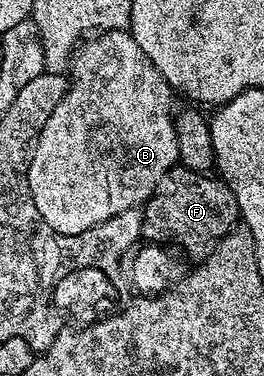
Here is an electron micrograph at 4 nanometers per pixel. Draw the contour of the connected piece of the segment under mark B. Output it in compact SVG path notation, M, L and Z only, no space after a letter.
M108 29L84 40L76 48L69 62L67 93L61 99L61 103L57 103L57 107L53 107L53 111L37 139L37 147L33 151L27 168L29 191L33 195L33 203L37 203L37 211L41 215L41 219L45 219L45 223L49 223L49 227L53 227L53 231L57 231L61 235L81 235L85 231L113 219L114 216L121 215L123 211L142 206L148 199L155 196L157 190L164 184L165 178L172 169L176 168L179 160L175 113L173 112L176 108L175 100L177 97L171 84L163 78L161 71L157 71L157 67L153 67L153 63L149 63L149 55L145 55L145 51L141 51L141 47L137 47L137 43L127 29Z

